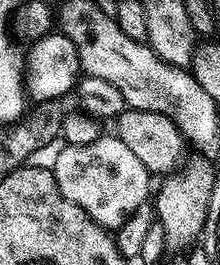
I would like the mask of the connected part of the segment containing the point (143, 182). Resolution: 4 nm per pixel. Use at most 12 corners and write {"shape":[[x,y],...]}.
{"shape":[[115,134],[67,144],[53,177],[94,222],[121,228],[151,173]]}

